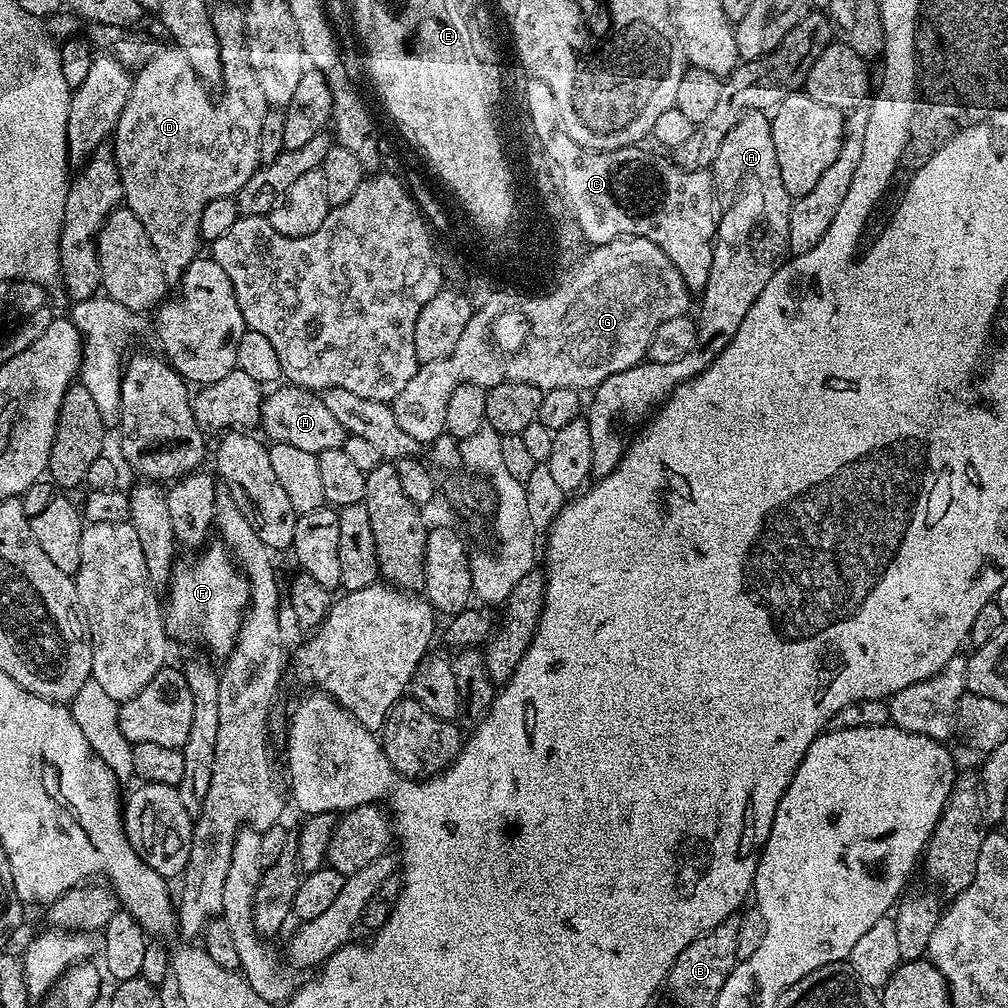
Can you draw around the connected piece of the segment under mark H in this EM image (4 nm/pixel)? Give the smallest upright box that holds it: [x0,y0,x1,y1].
[259,386,346,453]

